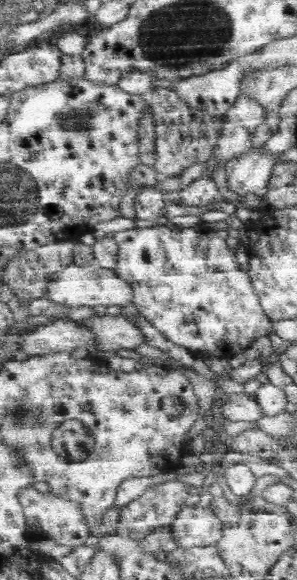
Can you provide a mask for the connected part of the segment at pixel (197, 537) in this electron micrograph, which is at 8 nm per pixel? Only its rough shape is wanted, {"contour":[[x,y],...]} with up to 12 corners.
{"contour":[[182,506],[171,524],[184,548],[216,545],[224,521],[212,509]]}

